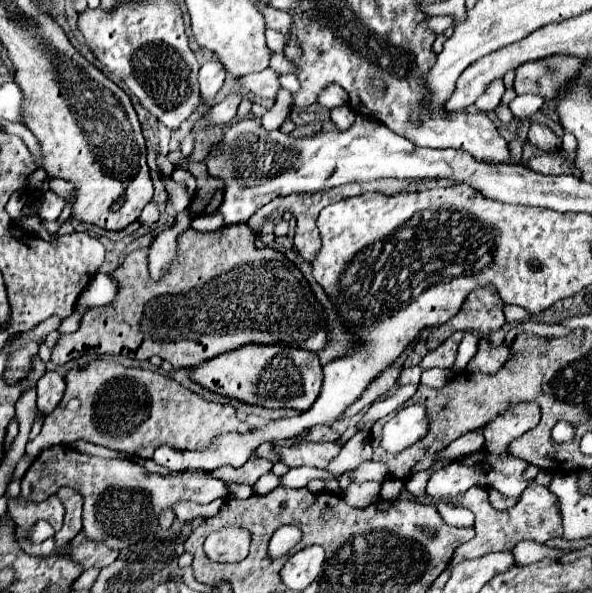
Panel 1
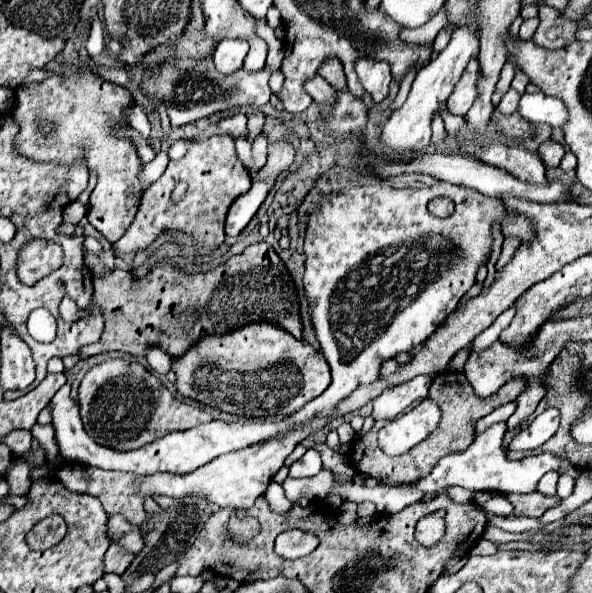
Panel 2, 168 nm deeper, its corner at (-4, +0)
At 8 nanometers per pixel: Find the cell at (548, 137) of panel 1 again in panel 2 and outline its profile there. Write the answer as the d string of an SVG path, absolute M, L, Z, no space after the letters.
M549 140L549 142L541 144L539 154L541 154L543 164L545 164L547 168L557 168L557 166L559 166L559 162L561 162L561 158L565 156L565 150L563 150L563 146L561 146L561 144L557 144L557 142Z

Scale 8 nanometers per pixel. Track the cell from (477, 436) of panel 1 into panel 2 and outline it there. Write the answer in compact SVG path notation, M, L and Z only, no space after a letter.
M507 402L507 404L501 404L499 408L495 408L491 414L483 416L483 418L477 422L477 426L479 426L479 430L477 430L477 432L485 432L485 428L487 428L489 424L495 424L495 422L507 420L507 418L509 418L513 412L515 412L515 402Z

